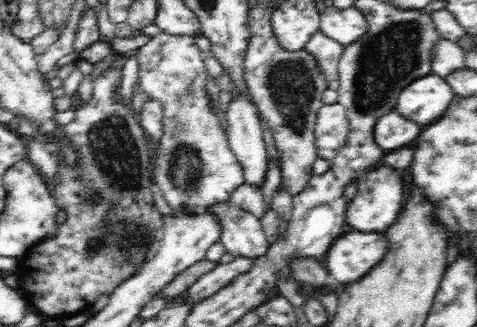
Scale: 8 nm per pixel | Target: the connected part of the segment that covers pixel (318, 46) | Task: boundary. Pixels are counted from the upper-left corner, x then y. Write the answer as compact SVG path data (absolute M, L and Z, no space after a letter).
M320 29L306 41L304 48L317 57L317 63L320 64L321 71L325 72L329 85L334 86L338 77L338 59L340 59L343 45L324 35Z

